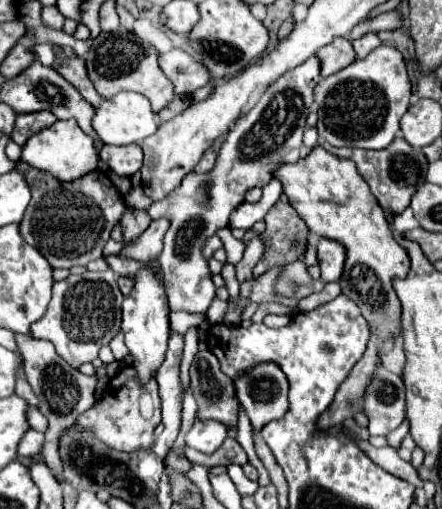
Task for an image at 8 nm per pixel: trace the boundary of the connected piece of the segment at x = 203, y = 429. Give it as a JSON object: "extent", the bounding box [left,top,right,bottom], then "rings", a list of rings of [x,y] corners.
{"extent":[186,421,228,455],"rings":[[[198,421],[194,423],[194,427],[190,429],[190,433],[186,435],[186,443],[188,447],[200,451],[200,453],[206,453],[206,455],[212,455],[220,445],[222,441],[228,437],[228,431],[222,423],[218,421]]]}

